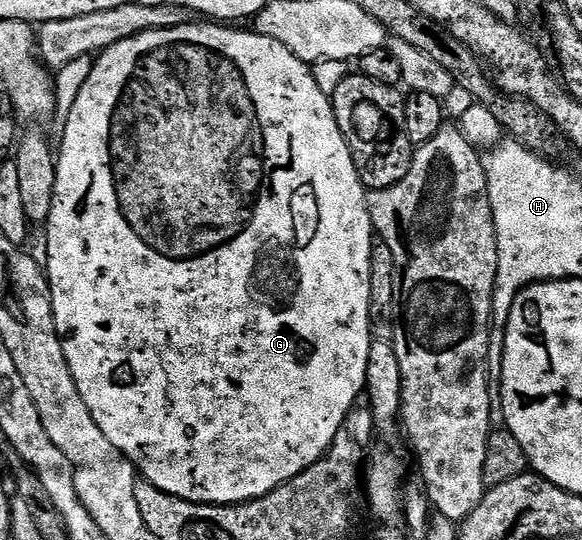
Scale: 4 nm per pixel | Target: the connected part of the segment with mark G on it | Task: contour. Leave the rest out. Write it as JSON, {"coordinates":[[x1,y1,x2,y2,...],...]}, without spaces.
{"coordinates":[[194,23,180,25,170,29,143,31,143,35,135,35,131,39,123,39,123,43,115,43,94,60,90,78,84,83,75,105,71,108,64,132,60,134,61,149,56,150,57,174,55,175,55,199,51,203,51,215,43,226,45,232,45,257,43,265,49,278,53,318,57,334,63,347,63,355,67,359,67,367,71,367,71,375,79,387,79,395,83,395,83,403,87,403,87,411,91,411,91,419,99,423,99,431,119,447,119,451,133,464,134,470,144,480,155,487,167,491,173,497,194,501,200,505,242,505,244,501,254,501,295,479,307,467,311,467,331,447,335,435,345,424,345,418,358,404,357,396,366,392,367,367,373,346,373,329,369,326,369,304,371,303,371,251,375,234,369,208,365,202,367,190,357,174,353,162,353,153,345,141,343,131,333,114,333,103,330,94,319,91,319,83,315,83,312,68,300,61,283,43,271,39,267,35,259,35,245,27,230,27,225,23]]}

